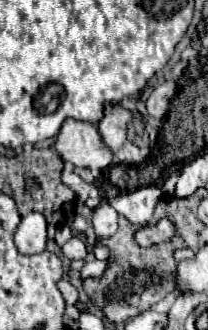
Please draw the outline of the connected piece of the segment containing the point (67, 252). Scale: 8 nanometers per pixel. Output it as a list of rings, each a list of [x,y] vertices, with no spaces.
[[[73,235],[65,245],[63,245],[63,255],[67,259],[85,259],[87,255],[87,247],[85,247],[85,239],[81,235]]]

